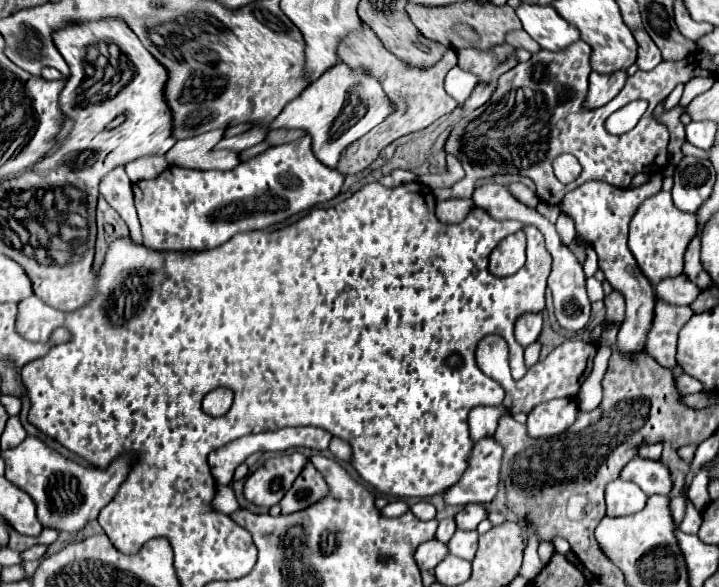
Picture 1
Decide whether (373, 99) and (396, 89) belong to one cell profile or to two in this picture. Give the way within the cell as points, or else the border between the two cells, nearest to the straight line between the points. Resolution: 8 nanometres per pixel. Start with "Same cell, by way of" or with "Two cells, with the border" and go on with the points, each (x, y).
Two cells, with the border (375, 127), (381, 124), (385, 117), (389, 116), (391, 106), (388, 95), (385, 95), (380, 81), (370, 71)

